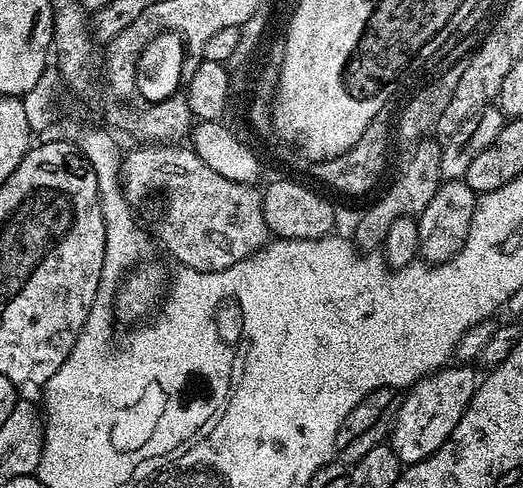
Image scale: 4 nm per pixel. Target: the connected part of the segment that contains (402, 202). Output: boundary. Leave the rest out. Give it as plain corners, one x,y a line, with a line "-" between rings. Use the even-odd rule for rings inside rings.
433,141
416,142
417,161
413,161
413,165
409,165
409,173
405,173
405,177
392,178
393,186
386,188
380,195
385,198
382,201
379,196
376,198
381,205
374,200
368,206
365,214
357,221
357,226
351,232
352,240
355,242
358,250
373,251
376,247
384,246
387,231
391,231
391,223
395,223
401,217
416,218
423,211
423,207
427,207
427,203
431,203
431,195
435,195
437,188
441,186
441,150
440,144
436,145

